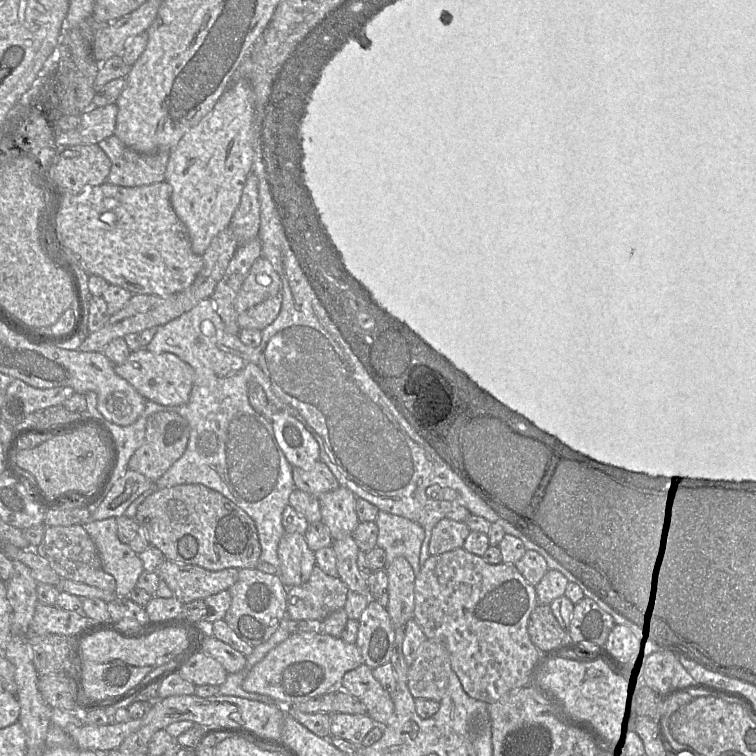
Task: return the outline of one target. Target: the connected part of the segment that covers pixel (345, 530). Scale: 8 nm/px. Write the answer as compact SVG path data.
M339 486L318 499L322 522L328 527L333 540L351 535L360 522L355 511L355 494Z

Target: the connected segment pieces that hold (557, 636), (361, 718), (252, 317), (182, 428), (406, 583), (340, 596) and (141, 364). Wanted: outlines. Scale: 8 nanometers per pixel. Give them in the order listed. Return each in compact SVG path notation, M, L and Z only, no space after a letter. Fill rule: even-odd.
M538 604L528 620L528 634L540 652L551 650L566 642L567 630L561 627L549 605Z
M331 714L330 733L332 737L338 737L356 745L362 745L368 732L377 725L367 714Z
M260 256L251 266L235 300L239 329L262 331L281 309L282 284L271 263Z
M158 411L147 419L144 443L131 457L128 468L156 482L185 452L190 435L188 421L172 411Z
M396 557L386 568L388 577L388 604L386 610L392 626L405 627L414 618L415 574L404 557Z
M315 565L308 581L287 589L287 617L322 621L344 607L348 591L339 577L330 576Z
M147 348L130 353L123 364L115 365L115 372L128 381L146 400L163 406L187 403L194 383L194 370L172 353L153 353Z

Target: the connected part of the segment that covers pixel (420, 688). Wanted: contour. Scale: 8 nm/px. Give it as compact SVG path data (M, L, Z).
M426 639L408 667L407 687L414 699L440 702L448 687L451 671L446 646L441 642Z

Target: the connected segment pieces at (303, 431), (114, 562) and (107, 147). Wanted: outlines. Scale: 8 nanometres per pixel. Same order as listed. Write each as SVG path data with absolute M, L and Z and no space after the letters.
M284 410L272 417L276 441L292 467L310 468L320 460L319 444L305 426Z
M116 518L92 520L83 526L97 548L102 569L116 581L116 595L119 598L129 597L144 571L144 566L129 544L119 540Z
M114 134L101 140L98 145L111 161L107 183L135 187L165 180L169 152L139 153L127 147Z

